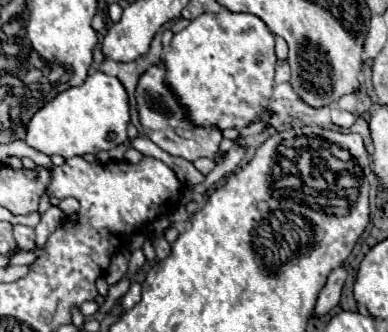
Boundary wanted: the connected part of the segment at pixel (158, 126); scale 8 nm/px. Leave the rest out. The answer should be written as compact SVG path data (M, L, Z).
M156 64L148 72L140 76L138 88L136 88L136 102L140 112L140 122L144 134L158 144L164 152L172 156L180 156L188 162L194 162L202 156L214 158L218 152L218 144L222 142L222 132L218 128L196 128L184 118L184 108L176 102L170 88L164 84L164 66Z

